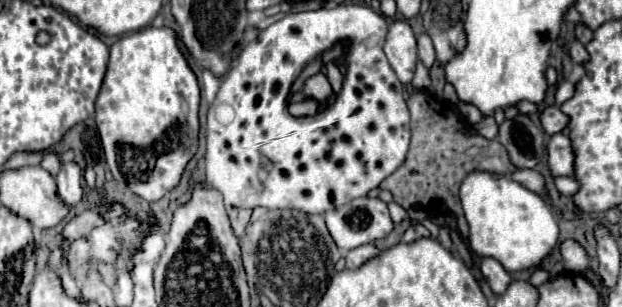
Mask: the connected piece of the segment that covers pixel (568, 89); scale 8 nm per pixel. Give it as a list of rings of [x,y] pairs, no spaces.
[[[563,81],[563,83],[559,83],[557,95],[555,95],[555,101],[557,101],[557,105],[565,103],[567,99],[571,99],[571,97],[573,97],[573,93],[575,93],[575,85],[573,85],[573,83],[569,83],[569,81]]]

